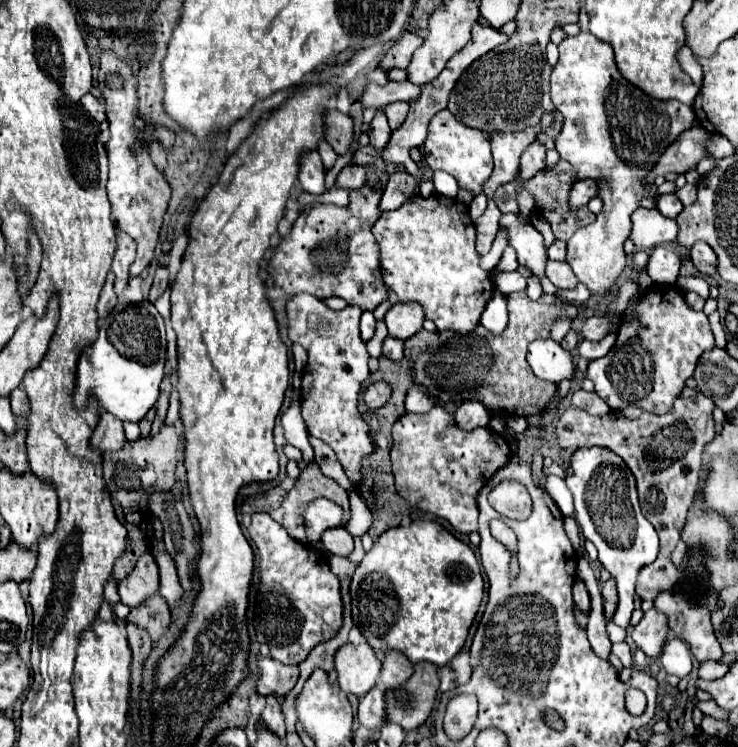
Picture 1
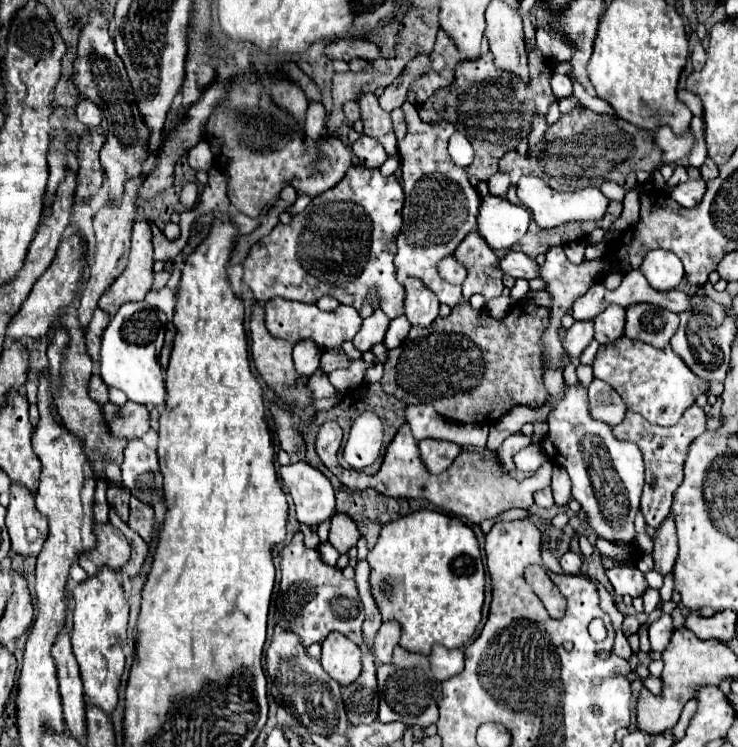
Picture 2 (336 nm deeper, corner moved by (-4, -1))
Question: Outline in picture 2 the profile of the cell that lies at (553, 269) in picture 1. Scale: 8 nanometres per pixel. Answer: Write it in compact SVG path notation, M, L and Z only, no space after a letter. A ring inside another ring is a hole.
M507 250L505 256L499 258L499 268L503 270L503 274L509 274L513 278L539 278L539 266L535 264L535 260L517 250Z

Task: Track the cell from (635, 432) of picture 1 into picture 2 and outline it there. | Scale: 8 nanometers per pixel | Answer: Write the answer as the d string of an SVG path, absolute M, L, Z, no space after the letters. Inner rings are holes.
M697 404L689 406L685 410L683 418L679 420L679 424L675 424L671 428L655 426L635 412L627 412L625 420L619 426L613 426L613 434L617 438L637 444L639 450L643 452L645 488L643 488L643 496L641 496L641 512L649 526L657 528L663 522L663 518L669 514L671 502L673 502L673 492L683 482L683 464L687 458L687 450L689 450L691 442L695 438L699 438L703 432L705 432L705 412Z

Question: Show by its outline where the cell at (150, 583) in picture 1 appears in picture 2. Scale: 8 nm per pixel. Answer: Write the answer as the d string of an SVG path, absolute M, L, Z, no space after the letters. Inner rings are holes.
M109 522L95 524L95 536L97 536L95 550L79 554L79 564L89 576L95 576L101 566L111 566L113 570L117 570L129 560L131 546L127 538Z

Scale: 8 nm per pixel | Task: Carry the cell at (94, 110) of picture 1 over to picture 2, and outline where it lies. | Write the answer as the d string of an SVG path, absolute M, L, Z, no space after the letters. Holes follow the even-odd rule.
M81 100L75 110L77 110L79 122L83 122L87 128L97 128L101 124L101 110L93 102Z

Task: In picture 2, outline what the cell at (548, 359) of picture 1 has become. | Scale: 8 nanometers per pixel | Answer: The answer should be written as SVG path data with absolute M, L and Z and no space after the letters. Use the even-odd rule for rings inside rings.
M589 320L589 322L575 322L567 330L567 336L563 340L563 348L571 356L579 356L587 348L587 344L591 340L593 340L593 320Z

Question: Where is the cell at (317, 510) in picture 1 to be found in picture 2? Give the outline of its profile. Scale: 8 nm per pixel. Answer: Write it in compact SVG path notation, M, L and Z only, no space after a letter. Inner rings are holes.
M299 460L281 466L281 478L295 502L301 524L313 528L335 514L335 490L319 470Z

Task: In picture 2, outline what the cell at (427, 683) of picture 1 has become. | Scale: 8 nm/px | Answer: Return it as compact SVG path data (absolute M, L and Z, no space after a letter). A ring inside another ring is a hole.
M395 646L393 658L389 664L381 664L377 668L377 680L379 680L379 720L381 722L403 722L407 726L419 724L421 728L435 724L439 718L437 712L437 698L439 698L439 682L431 676L429 660L427 656L403 650L401 646Z

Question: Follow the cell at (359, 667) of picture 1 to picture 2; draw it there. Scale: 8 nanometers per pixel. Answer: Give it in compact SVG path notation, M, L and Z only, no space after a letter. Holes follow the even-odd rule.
M331 632L321 646L321 666L333 680L347 686L361 674L361 650L349 638Z

